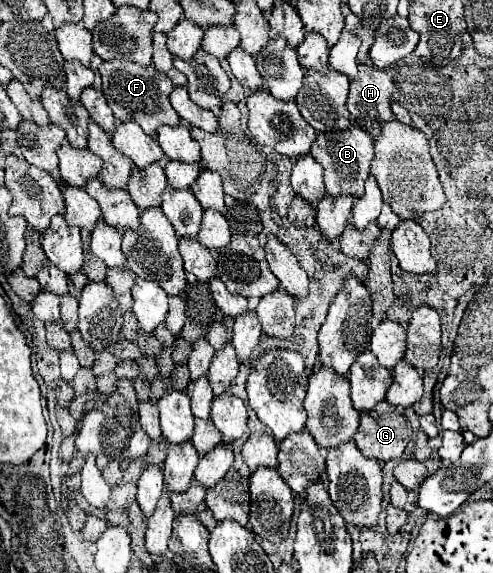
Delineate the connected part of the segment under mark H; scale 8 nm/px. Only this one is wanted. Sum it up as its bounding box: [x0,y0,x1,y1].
[347,63,395,137]

